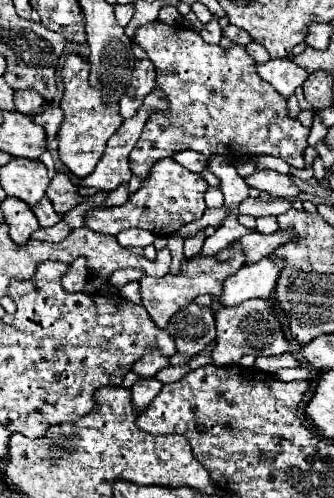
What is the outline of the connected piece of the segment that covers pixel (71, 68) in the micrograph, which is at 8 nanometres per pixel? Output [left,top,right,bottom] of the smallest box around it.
[58,53,122,177]

